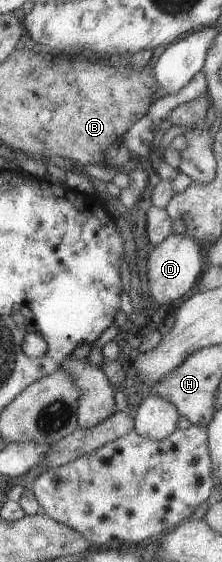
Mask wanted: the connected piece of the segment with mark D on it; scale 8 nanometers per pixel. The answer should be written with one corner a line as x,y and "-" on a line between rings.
185,233
169,234
161,243
153,246
153,250
146,257
147,275
150,292
149,298
154,307
168,304
179,299
189,291
197,281
197,276
204,270
203,248

